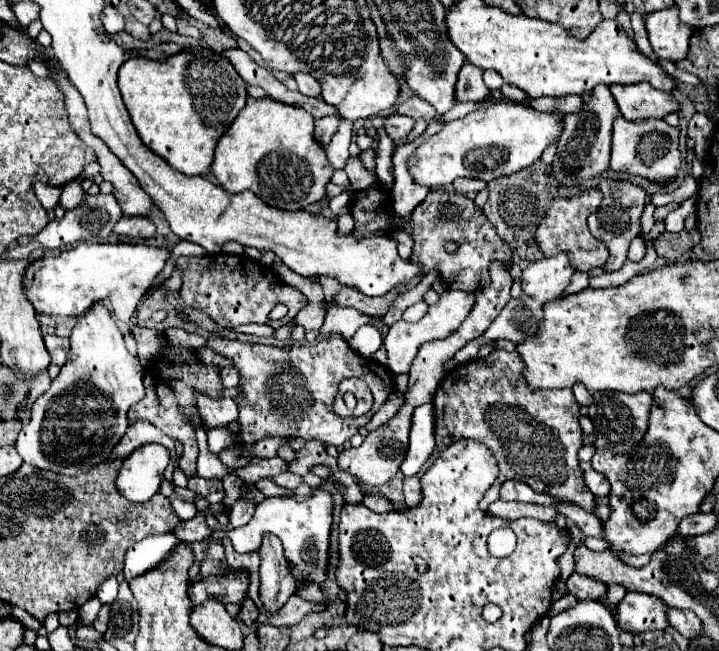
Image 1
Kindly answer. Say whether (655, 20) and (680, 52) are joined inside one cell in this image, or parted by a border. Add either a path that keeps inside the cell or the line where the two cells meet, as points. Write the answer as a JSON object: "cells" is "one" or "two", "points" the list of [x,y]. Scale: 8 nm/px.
{"cells":"one","points":[[677,52]]}

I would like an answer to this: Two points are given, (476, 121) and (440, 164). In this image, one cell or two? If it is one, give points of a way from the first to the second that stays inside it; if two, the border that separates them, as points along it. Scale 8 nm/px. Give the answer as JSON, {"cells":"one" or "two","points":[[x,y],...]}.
{"cells":"one","points":[[447,166]]}

